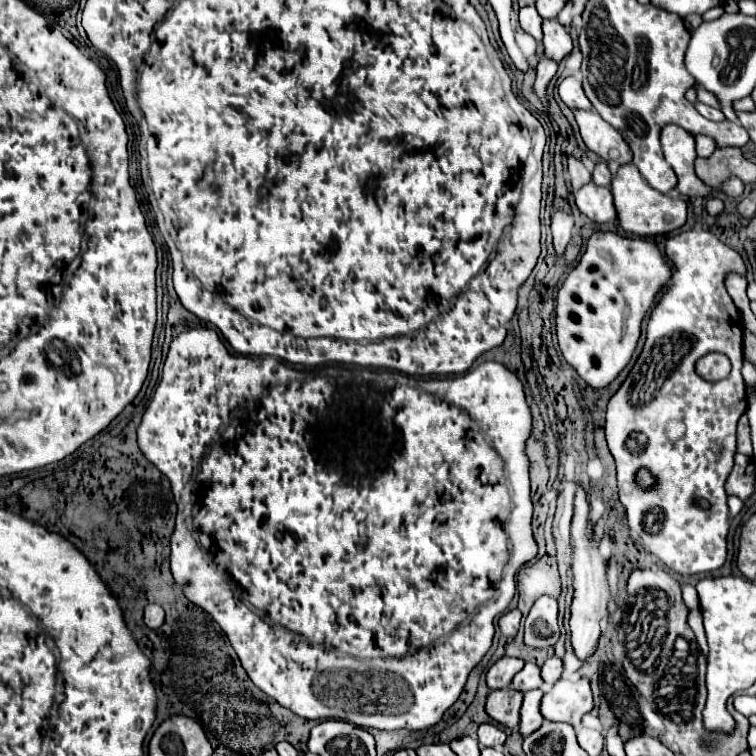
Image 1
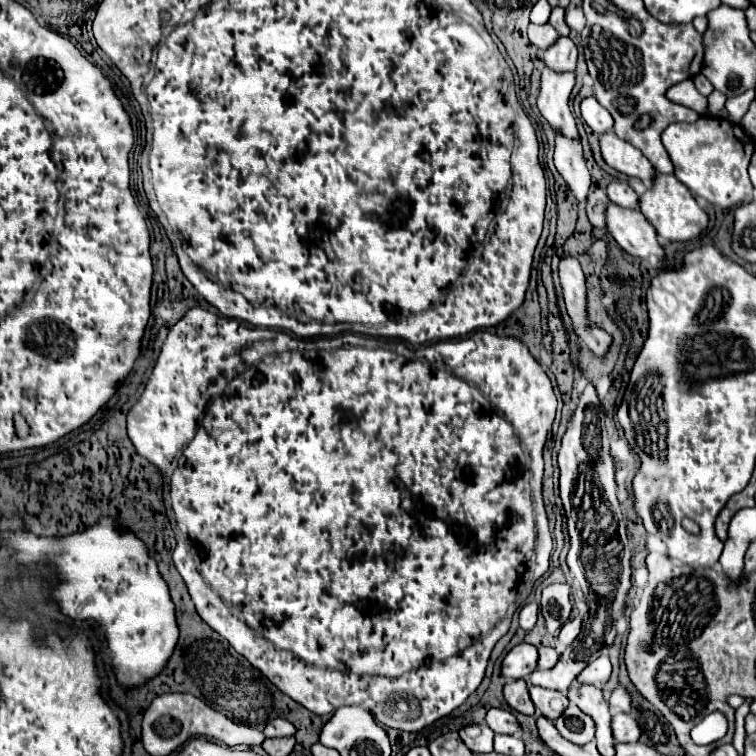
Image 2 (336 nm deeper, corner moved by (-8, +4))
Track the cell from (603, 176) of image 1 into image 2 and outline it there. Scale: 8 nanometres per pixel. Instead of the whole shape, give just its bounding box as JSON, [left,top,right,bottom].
[607,181,639,209]

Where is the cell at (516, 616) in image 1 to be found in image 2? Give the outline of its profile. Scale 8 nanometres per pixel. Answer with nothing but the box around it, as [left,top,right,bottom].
[519,603,539,629]

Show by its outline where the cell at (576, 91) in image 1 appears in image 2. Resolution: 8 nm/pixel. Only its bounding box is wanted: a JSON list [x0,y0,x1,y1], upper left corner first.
[581,97,613,135]

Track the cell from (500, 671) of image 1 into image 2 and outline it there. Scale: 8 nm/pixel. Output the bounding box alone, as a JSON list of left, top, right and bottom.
[501,643,537,679]

